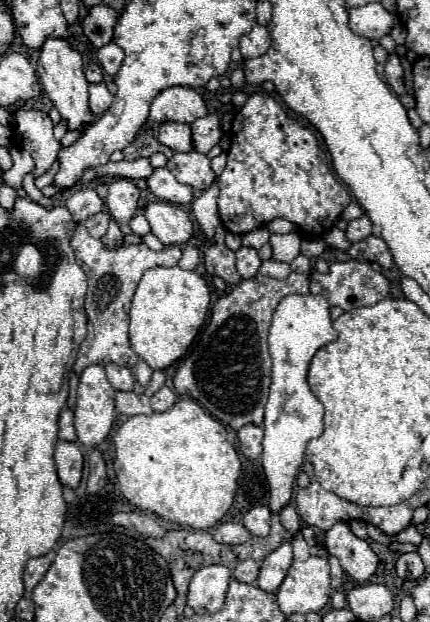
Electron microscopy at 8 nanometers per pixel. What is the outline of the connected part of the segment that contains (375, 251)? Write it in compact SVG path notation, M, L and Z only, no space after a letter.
M371 235L359 243L353 243L351 249L347 251L347 255L357 261L373 261L385 269L393 267L393 257L391 257L385 241L375 235Z

